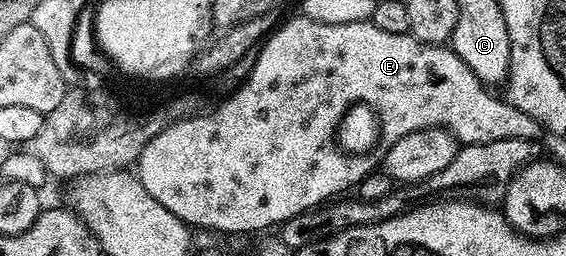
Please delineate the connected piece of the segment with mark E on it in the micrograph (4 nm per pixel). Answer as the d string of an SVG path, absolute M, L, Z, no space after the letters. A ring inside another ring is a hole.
M305 17L290 19L286 24L279 26L270 32L268 38L261 44L257 52L258 60L254 63L254 68L250 71L250 76L235 89L234 95L230 95L218 108L207 110L205 113L193 115L190 119L185 119L179 123L173 123L168 129L156 133L148 145L140 153L136 164L136 174L138 180L172 213L181 223L185 223L191 229L203 227L206 231L227 231L230 235L238 235L241 231L262 231L277 228L279 225L287 223L292 217L296 217L305 211L313 211L341 196L349 189L357 188L366 175L376 171L381 159L400 141L400 137L408 137L408 133L416 133L420 129L429 127L445 127L446 130L454 134L459 144L487 143L488 141L508 141L509 139L537 140L540 124L524 109L516 109L516 105L507 103L505 98L493 95L493 90L488 89L487 84L481 83L460 61L460 57L451 51L449 46L436 43L421 43L415 35L400 33L387 33L385 29L376 29L372 22L365 23L325 23ZM366 107L374 110L374 115L378 118L378 136L374 139L374 148L366 151Z

